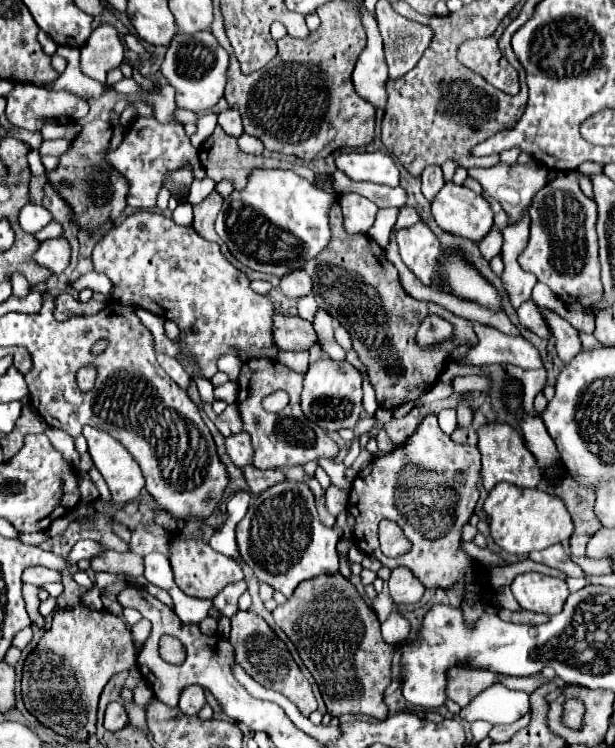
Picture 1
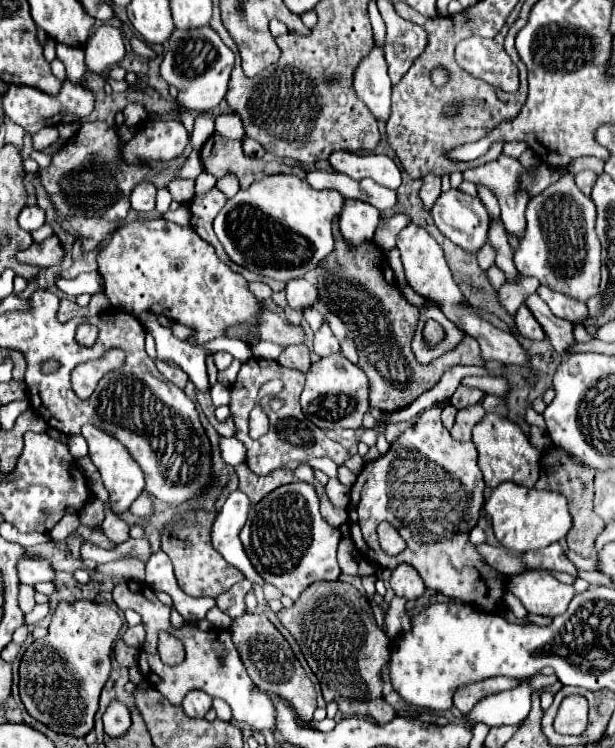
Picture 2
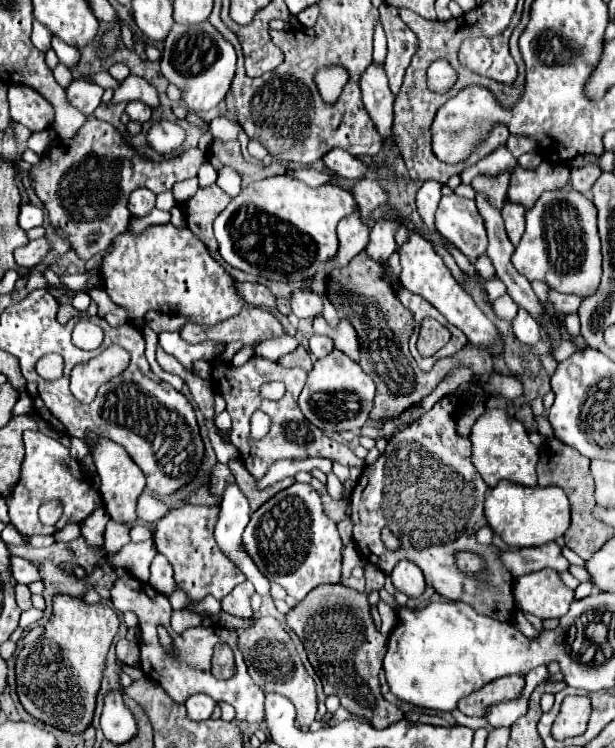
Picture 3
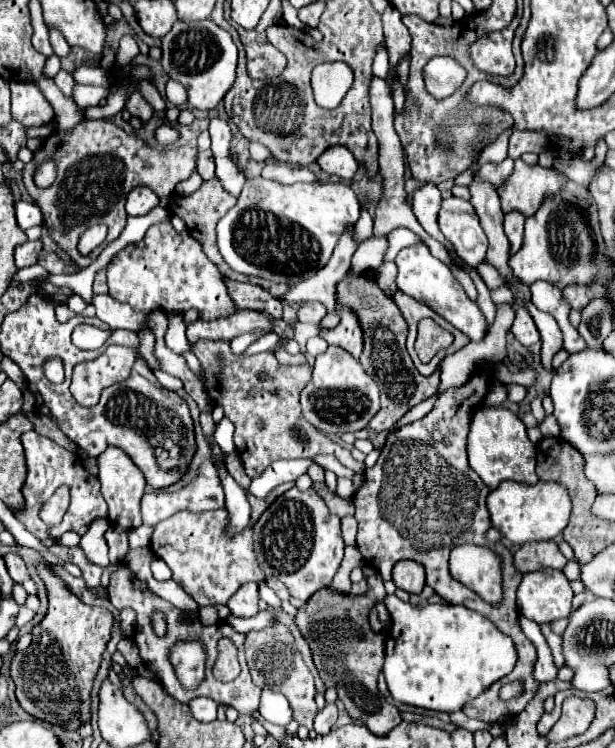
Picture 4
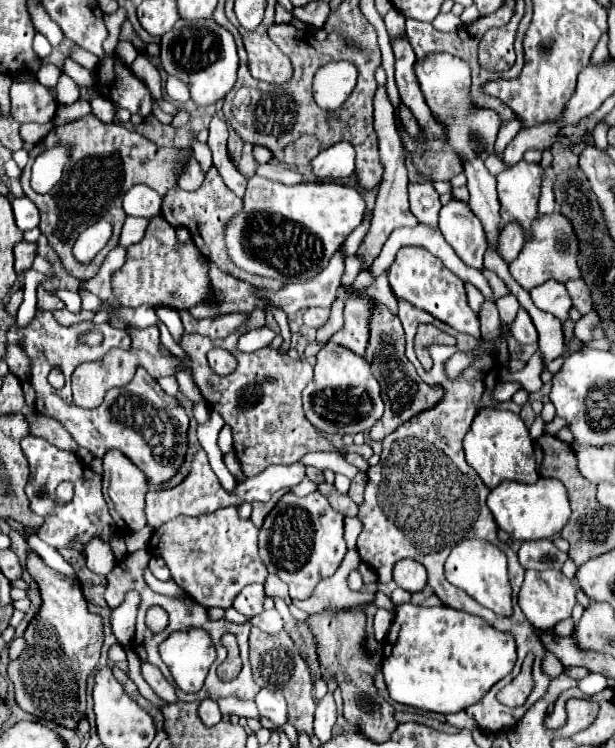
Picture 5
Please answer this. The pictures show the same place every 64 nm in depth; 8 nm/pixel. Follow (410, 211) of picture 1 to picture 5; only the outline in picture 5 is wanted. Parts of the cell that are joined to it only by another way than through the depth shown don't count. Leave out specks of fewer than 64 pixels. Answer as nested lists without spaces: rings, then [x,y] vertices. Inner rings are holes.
[[[352,254],[346,258],[346,270],[342,276],[342,284],[352,284],[354,278],[364,270],[364,260],[360,260],[360,256]]]

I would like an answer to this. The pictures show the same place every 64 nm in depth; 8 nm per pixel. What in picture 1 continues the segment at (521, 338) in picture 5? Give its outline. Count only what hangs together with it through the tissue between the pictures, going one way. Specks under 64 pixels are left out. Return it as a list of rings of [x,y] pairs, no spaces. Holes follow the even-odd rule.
[[[526,300],[518,308],[518,318],[526,328],[530,328],[540,338],[544,338],[544,340],[552,338],[552,336],[548,336],[548,324],[544,324],[544,316],[540,316],[540,308],[534,300]]]

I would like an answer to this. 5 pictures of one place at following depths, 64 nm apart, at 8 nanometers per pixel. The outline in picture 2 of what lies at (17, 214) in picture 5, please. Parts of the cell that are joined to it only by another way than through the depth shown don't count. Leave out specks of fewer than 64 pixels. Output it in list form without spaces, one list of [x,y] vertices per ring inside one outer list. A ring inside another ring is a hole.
[[[24,206],[20,216],[18,216],[18,224],[26,232],[38,230],[44,222],[46,222],[46,212],[42,208],[38,208],[38,206]]]

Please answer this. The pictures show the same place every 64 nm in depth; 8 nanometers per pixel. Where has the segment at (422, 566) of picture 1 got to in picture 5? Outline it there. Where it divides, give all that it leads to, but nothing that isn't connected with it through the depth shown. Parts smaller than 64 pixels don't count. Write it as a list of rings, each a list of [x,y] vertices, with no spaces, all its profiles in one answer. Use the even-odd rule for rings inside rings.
[[[398,300],[398,318],[406,330],[406,356],[416,368],[420,362],[414,354],[414,334],[416,334],[416,326],[420,322],[430,322],[436,328],[440,328],[442,332],[448,332],[450,336],[456,338],[454,346],[432,348],[434,366],[428,374],[422,376],[424,382],[440,384],[442,388],[448,388],[448,390],[444,390],[444,398],[434,408],[414,416],[412,420],[408,420],[400,428],[396,428],[396,432],[392,432],[388,438],[384,438],[380,462],[376,466],[368,468],[368,484],[364,490],[364,502],[358,504],[358,518],[362,522],[362,532],[358,536],[356,548],[360,552],[360,558],[376,570],[380,582],[390,582],[392,568],[402,558],[412,558],[412,560],[424,564],[424,568],[428,570],[428,584],[432,586],[436,596],[446,606],[482,616],[496,630],[506,630],[516,636],[516,648],[518,648],[516,668],[504,680],[496,682],[482,700],[478,700],[476,704],[466,708],[466,714],[470,718],[474,718],[482,730],[488,730],[488,732],[508,730],[520,720],[520,716],[530,708],[530,704],[536,698],[544,696],[546,686],[548,686],[548,678],[544,674],[540,674],[534,680],[534,696],[528,696],[524,706],[510,708],[510,706],[504,706],[496,700],[496,692],[502,686],[506,686],[514,676],[520,674],[520,668],[522,668],[526,654],[540,652],[540,658],[542,658],[544,648],[542,648],[542,642],[536,636],[532,624],[524,618],[522,610],[518,608],[516,596],[518,596],[518,590],[524,580],[524,568],[520,566],[520,562],[518,562],[516,554],[510,550],[510,546],[496,538],[498,528],[492,518],[492,512],[486,506],[486,496],[490,490],[480,480],[480,476],[468,466],[468,462],[464,458],[464,448],[462,448],[462,440],[464,440],[476,412],[486,406],[488,408],[496,406],[496,402],[492,400],[492,390],[496,384],[490,374],[492,360],[488,356],[488,368],[468,368],[458,380],[448,380],[444,374],[444,360],[448,360],[454,352],[474,350],[478,340],[474,340],[468,334],[456,332],[448,324],[432,318],[432,314],[418,310],[412,304],[406,304],[406,300]],[[468,534],[488,534],[488,540],[506,552],[508,576],[510,576],[510,584],[512,584],[512,616],[496,616],[492,610],[486,610],[482,604],[472,600],[472,596],[468,596],[464,590],[452,586],[446,580],[444,562],[452,550],[450,546],[458,544]]]

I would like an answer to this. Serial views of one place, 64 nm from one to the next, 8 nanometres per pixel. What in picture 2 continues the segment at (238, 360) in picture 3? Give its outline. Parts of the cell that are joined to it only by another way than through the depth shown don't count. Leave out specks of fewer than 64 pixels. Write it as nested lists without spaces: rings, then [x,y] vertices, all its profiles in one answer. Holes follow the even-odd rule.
[[[234,359],[229,368],[218,372],[218,382],[226,384],[226,386],[233,384],[242,364],[243,362],[238,362],[238,359]]]

